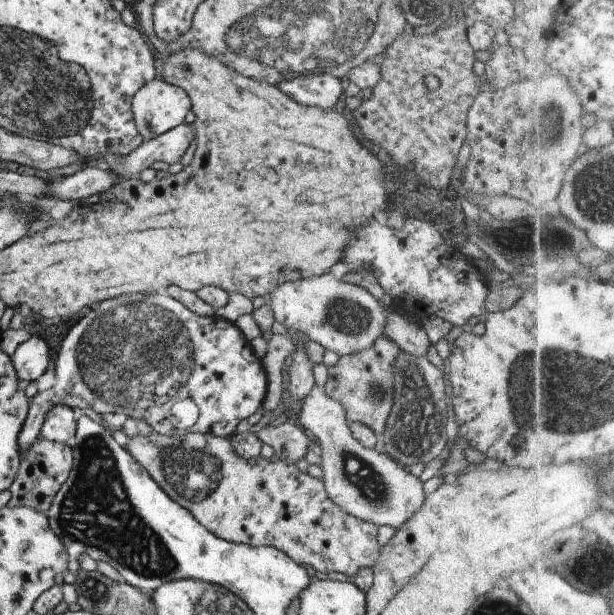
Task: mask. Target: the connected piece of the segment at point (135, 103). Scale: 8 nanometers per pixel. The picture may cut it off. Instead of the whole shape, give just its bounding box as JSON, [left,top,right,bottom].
[130,78,190,142]

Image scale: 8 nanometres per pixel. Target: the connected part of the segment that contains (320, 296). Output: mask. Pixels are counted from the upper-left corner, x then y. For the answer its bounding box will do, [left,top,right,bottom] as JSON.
[266,273,391,356]

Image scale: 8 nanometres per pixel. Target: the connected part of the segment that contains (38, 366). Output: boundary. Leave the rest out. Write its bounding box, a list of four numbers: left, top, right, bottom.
[10,335,48,382]

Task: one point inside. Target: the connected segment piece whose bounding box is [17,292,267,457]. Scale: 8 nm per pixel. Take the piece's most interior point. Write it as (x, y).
(153, 360)

